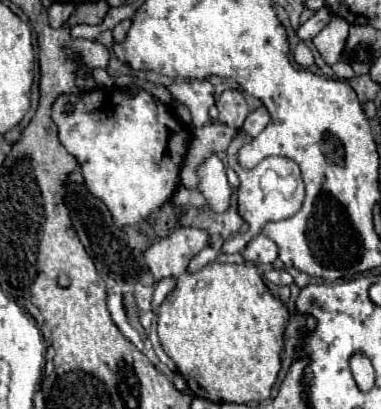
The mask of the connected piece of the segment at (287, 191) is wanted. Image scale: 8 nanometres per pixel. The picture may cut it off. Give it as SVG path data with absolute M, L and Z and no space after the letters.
M240 133L234 139L234 143L228 149L228 165L236 171L240 185L236 189L236 207L238 207L238 215L248 223L248 231L246 233L238 233L236 237L230 239L231 242L226 242L226 246L222 246L220 251L216 251L211 247L203 249L198 255L192 258L188 266L188 272L194 273L204 265L216 260L222 254L241 253L242 249L248 245L250 239L254 239L262 227L270 221L282 221L292 217L304 201L304 193L302 191L302 177L300 177L300 169L292 159L286 157L266 157L262 163L258 163L252 169L242 169L236 161L236 153L240 149Z

